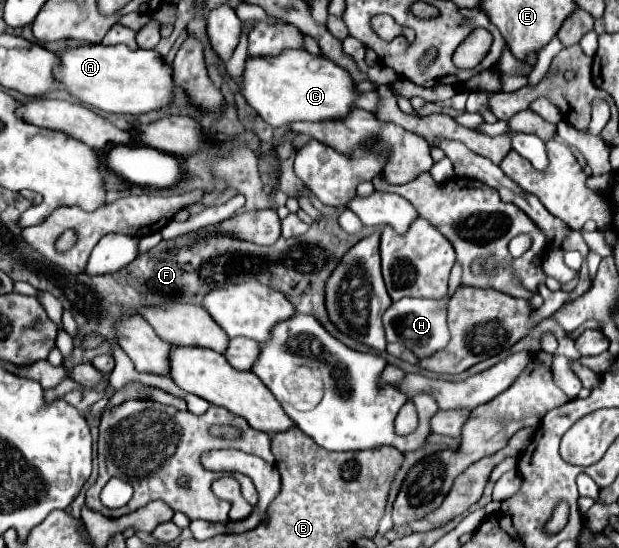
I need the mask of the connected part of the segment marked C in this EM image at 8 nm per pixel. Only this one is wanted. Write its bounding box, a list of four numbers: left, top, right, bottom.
[240,49,358,127]

